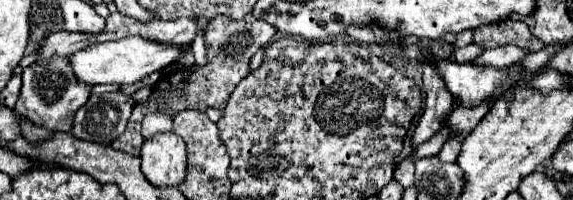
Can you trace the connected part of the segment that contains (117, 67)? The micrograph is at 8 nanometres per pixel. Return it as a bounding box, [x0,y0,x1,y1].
[69,36,183,84]

